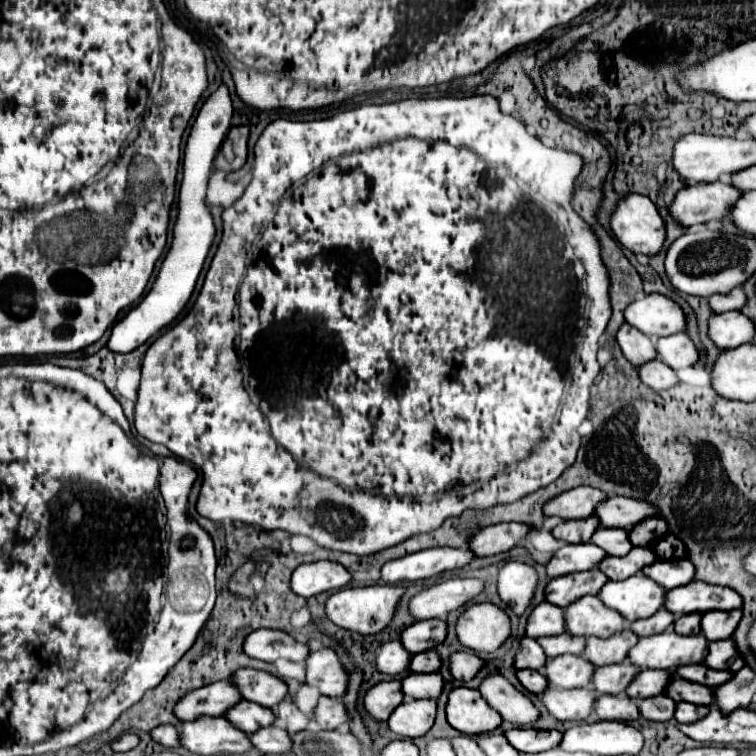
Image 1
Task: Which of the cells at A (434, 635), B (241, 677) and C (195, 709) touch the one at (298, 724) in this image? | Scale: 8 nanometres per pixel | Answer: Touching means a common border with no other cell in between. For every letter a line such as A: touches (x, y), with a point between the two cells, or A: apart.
A: apart
B: touches (279, 703)
C: apart

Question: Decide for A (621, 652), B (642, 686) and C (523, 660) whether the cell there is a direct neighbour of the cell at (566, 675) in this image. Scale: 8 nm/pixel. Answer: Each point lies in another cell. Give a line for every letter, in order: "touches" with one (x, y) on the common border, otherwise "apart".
A: touches (589, 660)
B: apart
C: touches (544, 665)

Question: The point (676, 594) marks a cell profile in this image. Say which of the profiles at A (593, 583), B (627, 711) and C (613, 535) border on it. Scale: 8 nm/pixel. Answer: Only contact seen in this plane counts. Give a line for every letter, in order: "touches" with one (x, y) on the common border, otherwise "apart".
A: apart
B: apart
C: apart

